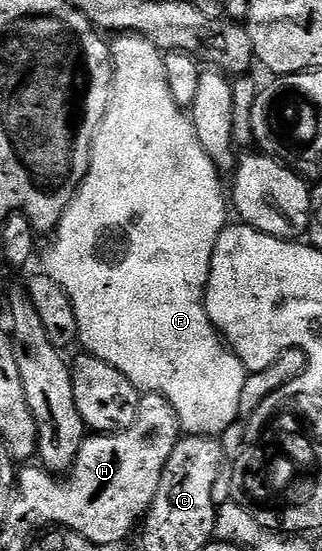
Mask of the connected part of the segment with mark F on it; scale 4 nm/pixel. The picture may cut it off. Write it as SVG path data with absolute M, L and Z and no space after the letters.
M122 33L117 36L118 40L113 40L110 43L110 58L114 60L114 80L112 81L112 89L110 90L110 100L108 101L108 109L104 113L104 121L100 121L100 129L96 129L94 140L92 141L92 149L90 150L90 164L88 165L88 173L84 177L84 181L78 186L78 191L74 194L74 200L67 205L66 211L60 217L57 227L52 232L54 240L50 243L50 248L42 255L42 263L45 274L52 277L52 281L56 281L56 285L60 285L60 289L64 289L64 293L68 293L68 297L72 297L72 309L76 309L76 323L78 325L78 343L81 350L87 355L95 355L100 357L100 361L108 361L108 365L113 365L114 368L120 369L120 373L124 373L124 377L128 377L128 381L132 381L132 385L136 385L139 392L149 393L152 395L162 395L166 402L172 405L172 409L178 418L179 428L186 435L213 435L215 437L221 436L222 432L226 431L230 426L240 419L240 392L244 389L244 381L247 377L246 366L243 365L234 352L226 346L223 338L219 335L217 329L212 325L212 321L206 312L206 282L210 276L210 266L212 265L212 253L216 249L216 241L220 237L220 233L228 225L228 218L226 219L226 207L228 211L228 195L222 192L222 183L218 180L220 169L215 166L214 162L208 153L204 153L204 149L200 145L200 137L196 137L196 129L194 128L194 121L189 114L181 107L176 105L176 101L172 97L172 89L168 89L168 81L164 77L164 61L162 60L163 52L159 51L157 47L144 38L143 35L131 35L129 33Z

